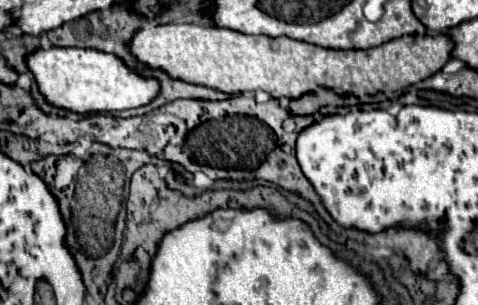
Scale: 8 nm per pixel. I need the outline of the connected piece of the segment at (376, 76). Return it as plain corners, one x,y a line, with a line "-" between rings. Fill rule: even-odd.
149,23
143,29
139,29
129,43
131,55
151,67
165,71
171,79
179,79
185,83
195,83
195,85
205,85
223,93
247,93
247,91
265,91
275,99
299,99
299,95
305,95
307,91
315,91
317,87
331,89
337,95
377,95
377,93
391,93
401,87
409,87
417,81
423,81
431,77
433,73
441,71
441,67
449,61
451,57
451,39
441,33
435,39
425,35
425,37
399,37
391,39
379,47
365,49
365,51
333,51
333,49
323,49
317,45
301,43
289,37
267,37
267,35
245,35
239,31
231,29
219,29
219,27
201,27
201,25
157,25

